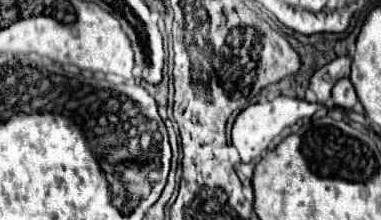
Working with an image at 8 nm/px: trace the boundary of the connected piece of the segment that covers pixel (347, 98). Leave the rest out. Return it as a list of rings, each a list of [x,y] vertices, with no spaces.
[[[342,79],[334,85],[332,101],[334,101],[336,107],[342,107],[342,109],[352,109],[356,105],[358,97],[356,97],[356,91],[354,91],[350,79]]]

